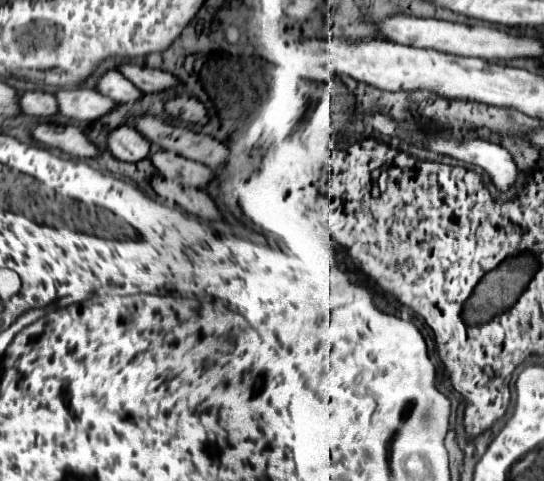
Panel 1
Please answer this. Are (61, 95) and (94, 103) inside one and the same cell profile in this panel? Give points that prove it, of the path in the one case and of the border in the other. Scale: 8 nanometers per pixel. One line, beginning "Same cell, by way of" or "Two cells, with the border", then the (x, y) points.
Same cell, by way of (76, 104)

